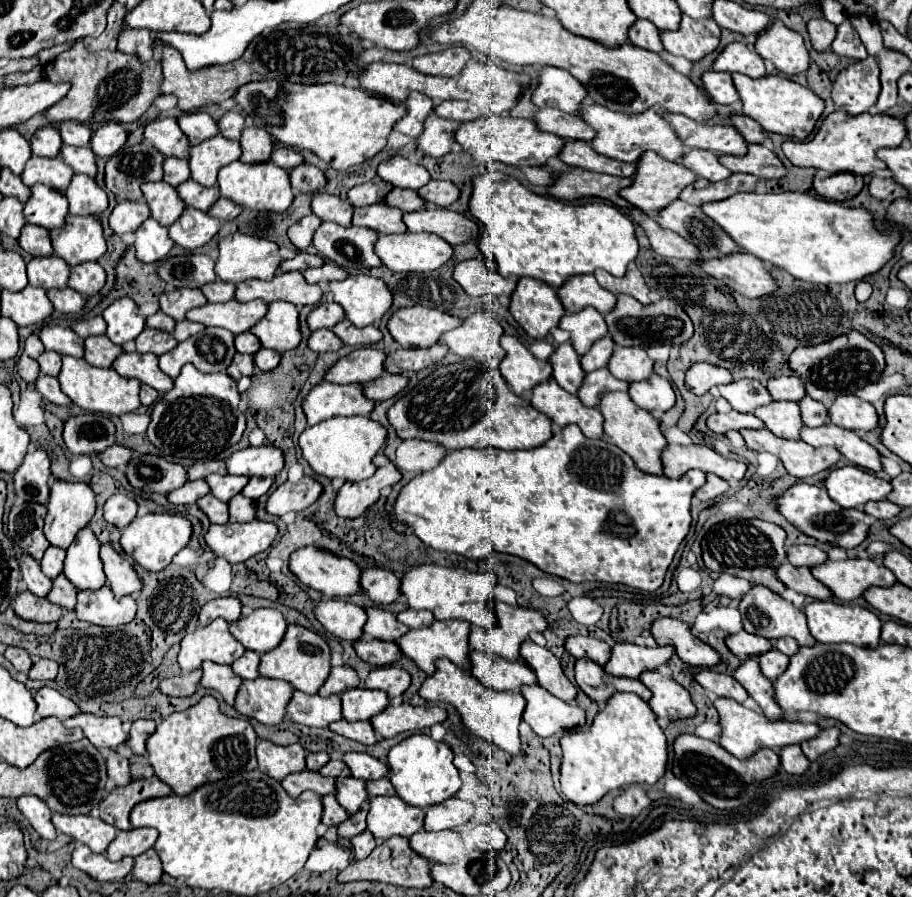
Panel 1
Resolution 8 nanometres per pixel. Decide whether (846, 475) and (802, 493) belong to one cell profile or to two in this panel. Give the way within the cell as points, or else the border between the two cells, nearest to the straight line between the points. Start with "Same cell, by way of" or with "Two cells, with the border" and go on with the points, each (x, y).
Two cells, with the border (823, 486), (826, 488), (827, 494), (837, 504), (840, 504), (840, 507), (848, 509), (863, 508)

